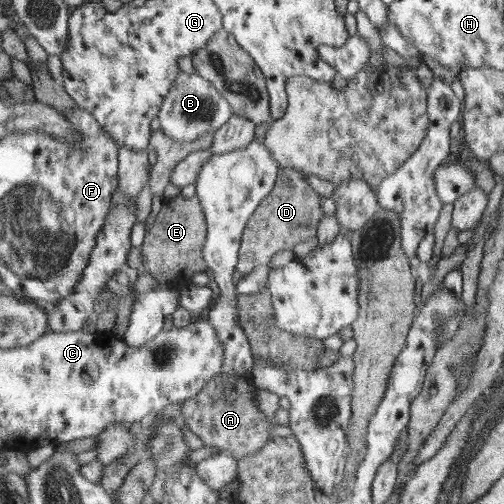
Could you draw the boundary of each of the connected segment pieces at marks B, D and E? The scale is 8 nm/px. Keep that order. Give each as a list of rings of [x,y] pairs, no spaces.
[[[181,71],[173,81],[158,119],[160,129],[167,137],[180,142],[194,142],[209,132],[219,132],[234,114],[230,102],[213,86],[213,82],[197,72],[187,74]]]
[[[282,168],[278,182],[271,194],[259,205],[253,213],[244,237],[249,234],[249,246],[243,240],[240,247],[240,260],[237,266],[238,276],[248,275],[255,266],[265,264],[270,266],[273,256],[279,251],[291,252],[300,242],[306,242],[312,237],[318,237],[319,224],[325,216],[321,208],[321,196],[311,190],[300,171]]]
[[[178,194],[166,200],[155,224],[142,245],[142,265],[159,283],[174,283],[177,278],[181,280],[183,274],[189,278],[196,272],[209,270],[203,248],[208,238],[208,220],[200,198],[195,195],[191,198]]]

